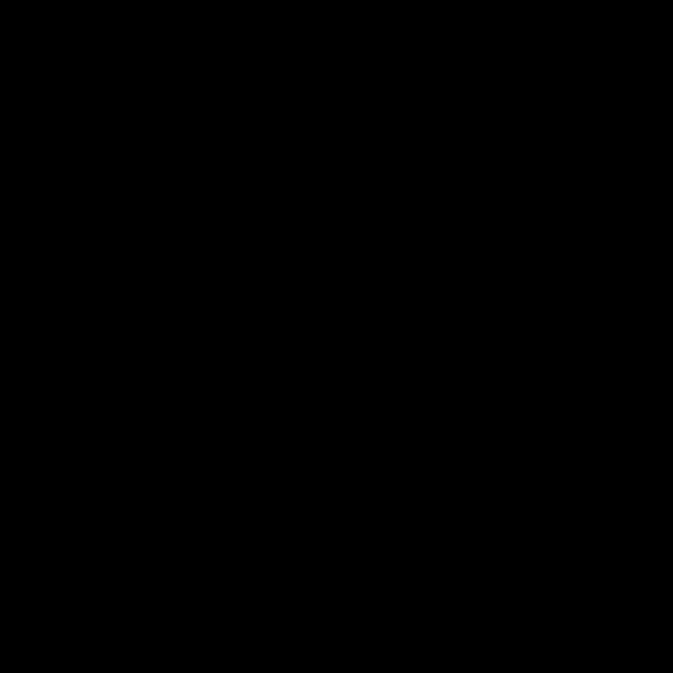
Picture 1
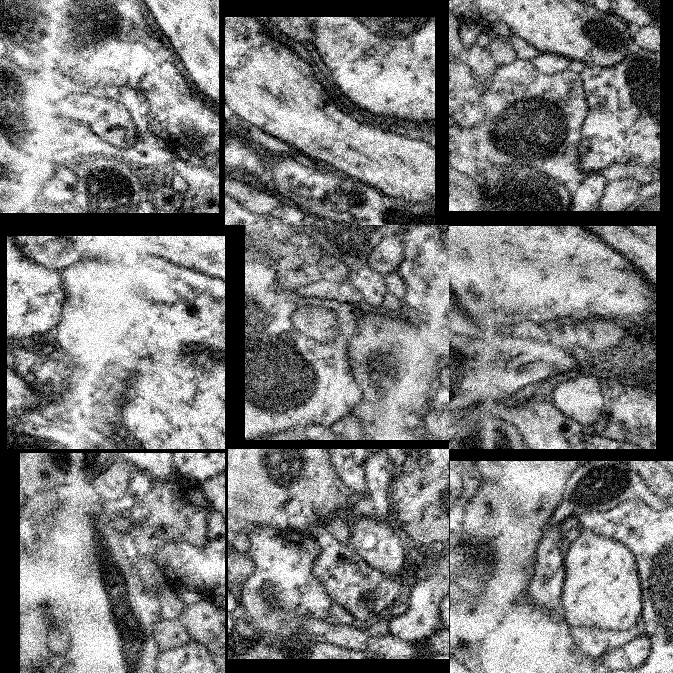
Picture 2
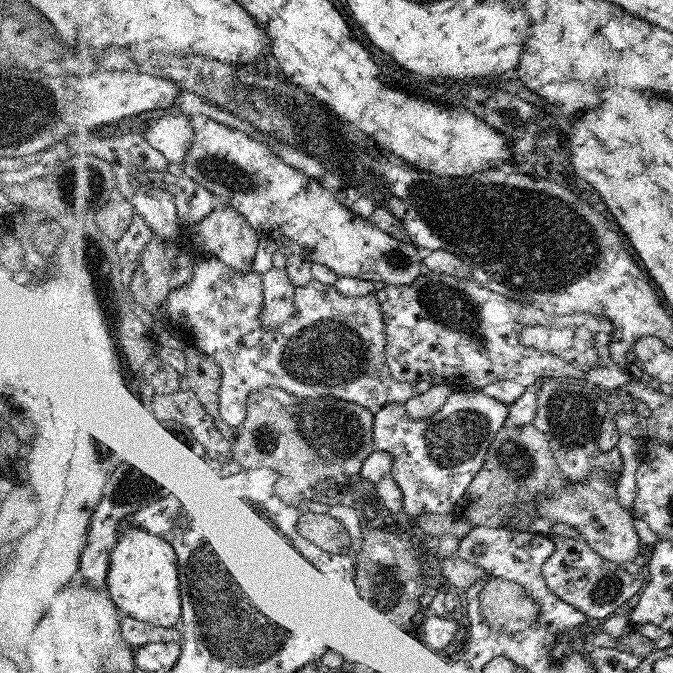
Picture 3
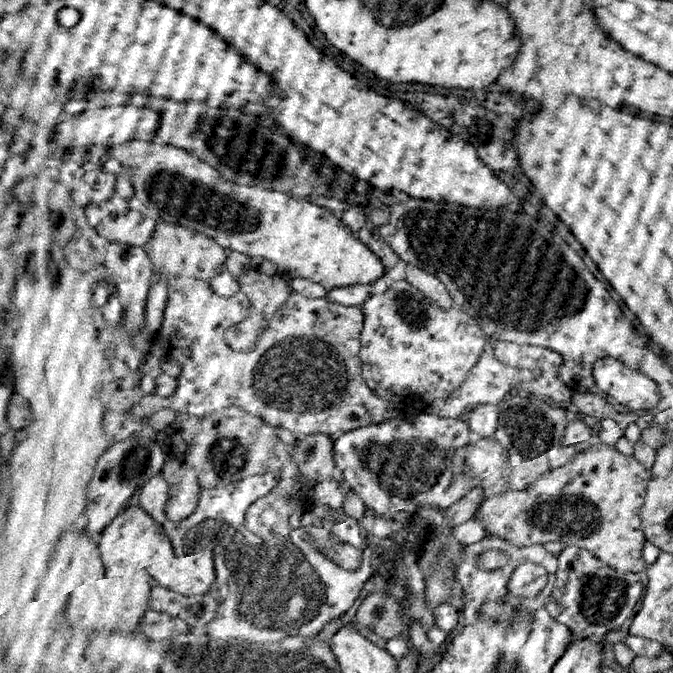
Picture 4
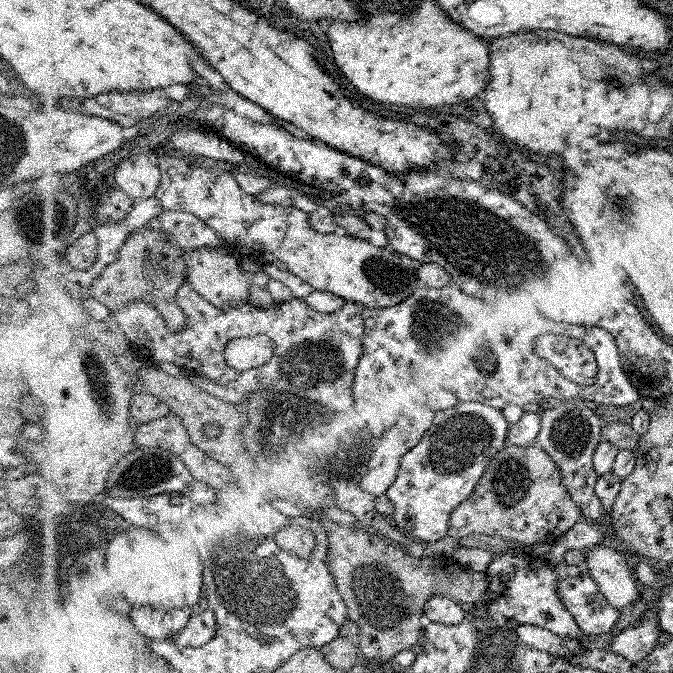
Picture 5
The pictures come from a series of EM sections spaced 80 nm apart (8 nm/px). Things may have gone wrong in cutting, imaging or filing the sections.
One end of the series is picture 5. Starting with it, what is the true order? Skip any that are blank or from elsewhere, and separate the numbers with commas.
5, 2, 3, 4

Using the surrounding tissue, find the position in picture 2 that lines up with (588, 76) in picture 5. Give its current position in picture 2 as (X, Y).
(157, 298)

